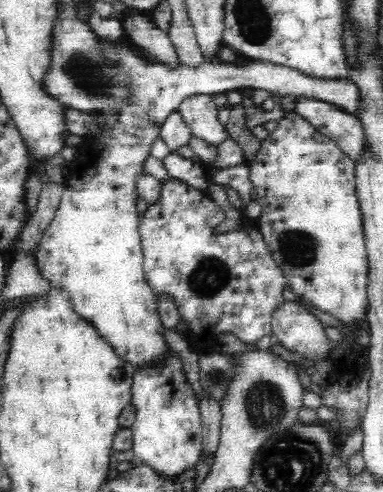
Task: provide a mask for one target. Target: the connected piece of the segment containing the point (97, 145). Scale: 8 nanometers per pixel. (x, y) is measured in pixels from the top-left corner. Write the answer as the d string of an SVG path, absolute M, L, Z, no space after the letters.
M102 45L106 61L112 61L117 69L129 79L129 104L120 112L92 112L100 126L96 136L83 136L83 142L76 147L77 152L70 165L68 177L64 181L60 203L50 225L44 231L42 242L37 248L36 262L40 276L52 288L64 288L76 314L96 328L96 331L107 340L116 355L132 364L134 369L144 364L161 360L170 351L164 338L164 327L161 322L157 297L148 285L143 270L143 255L139 235L139 215L136 210L136 178L144 173L144 159L150 153L154 139L158 137L164 119L180 105L194 95L215 97L218 94L243 91L244 89L262 89L270 91L273 96L307 97L310 100L332 103L340 110L358 117L361 111L361 98L358 86L348 77L342 79L313 78L301 74L297 69L276 65L270 62L249 62L246 67L224 64L222 61L212 63L203 60L196 68L182 63L169 68L167 64L140 59L130 45Z

